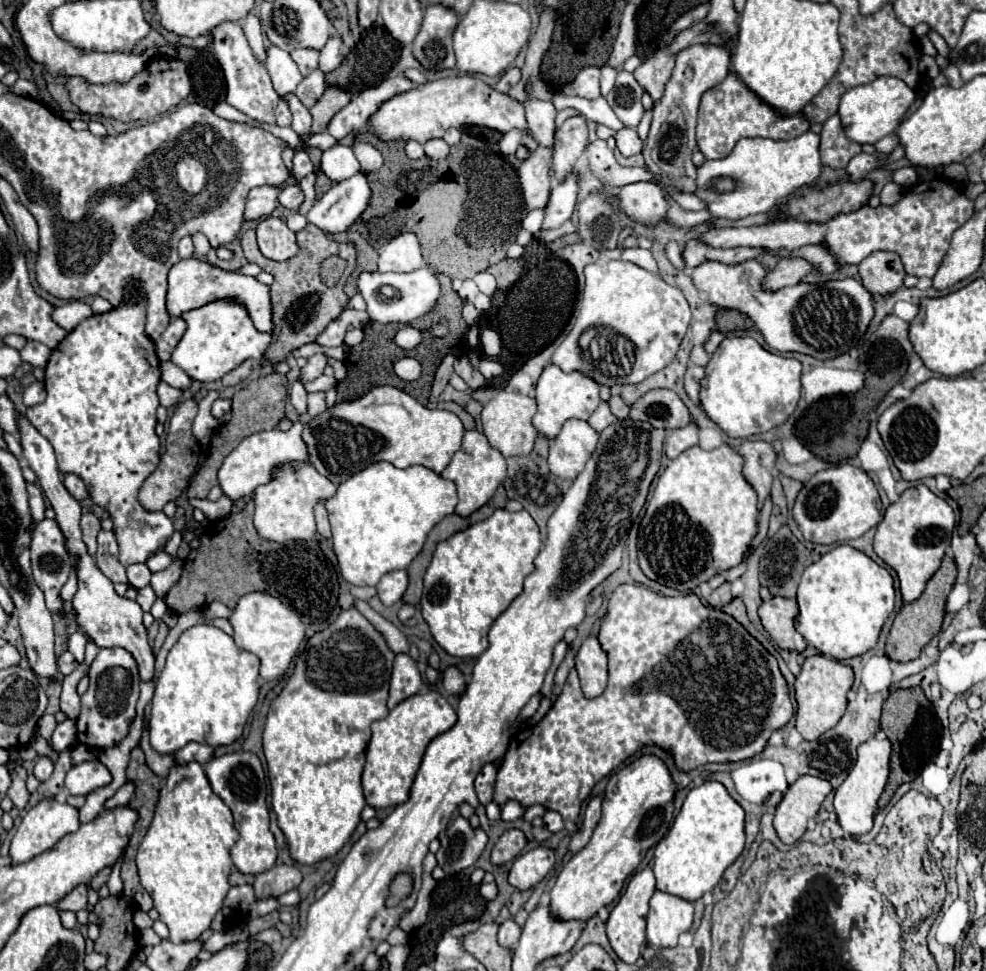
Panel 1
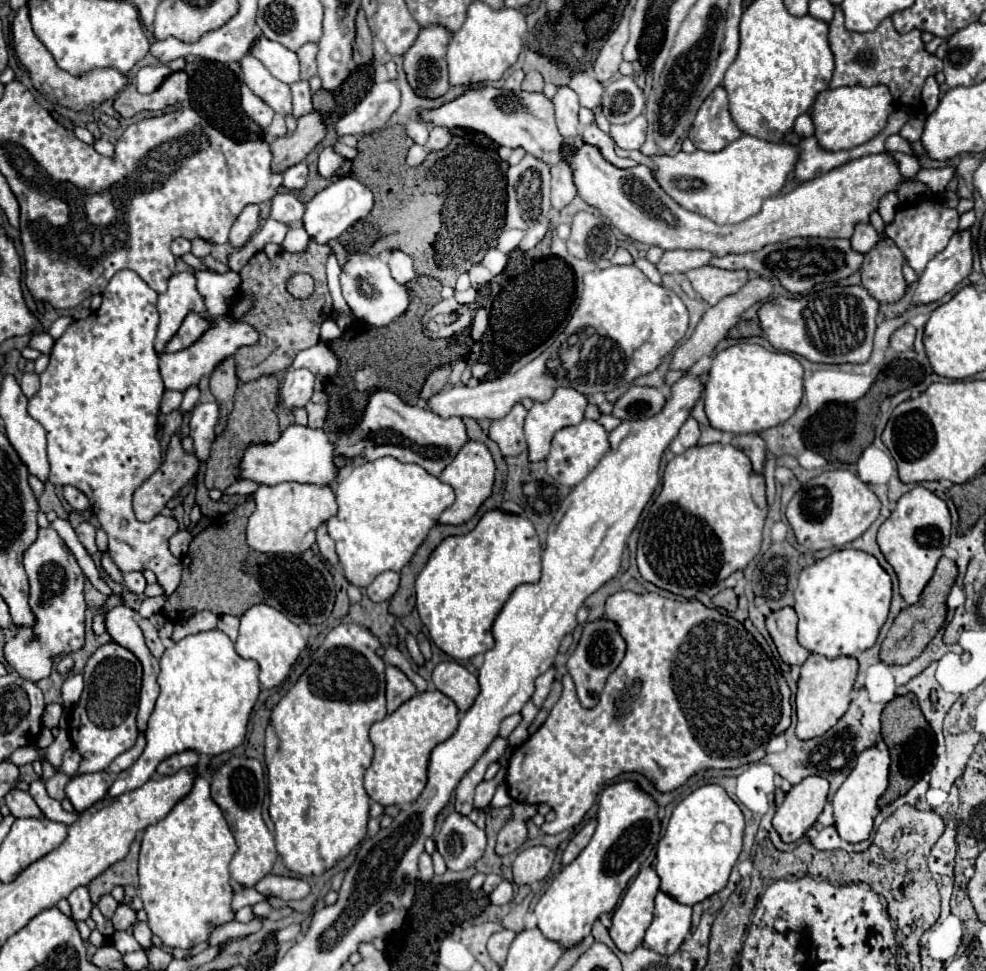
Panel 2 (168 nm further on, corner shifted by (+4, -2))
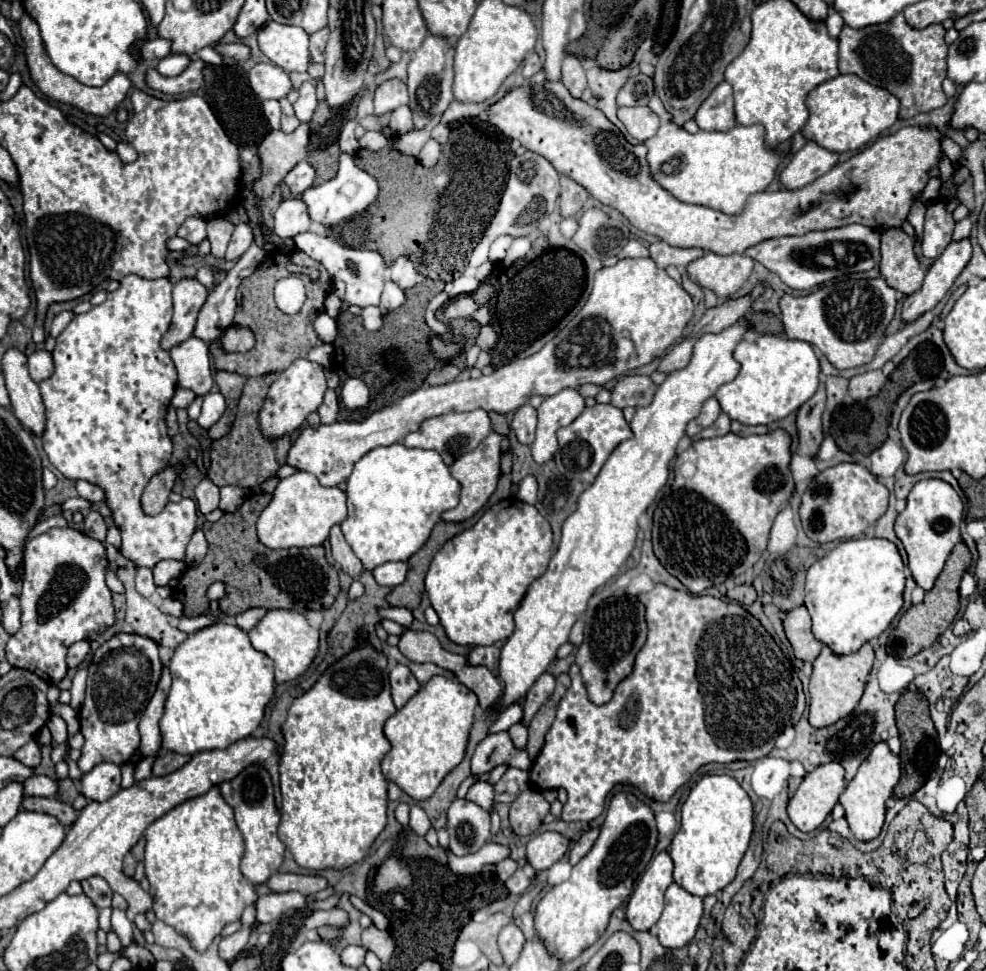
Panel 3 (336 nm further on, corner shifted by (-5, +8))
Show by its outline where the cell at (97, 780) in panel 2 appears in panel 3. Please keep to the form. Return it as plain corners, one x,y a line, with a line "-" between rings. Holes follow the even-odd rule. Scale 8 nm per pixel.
100,763
82,777
82,795
92,801
106,801
120,791
120,767

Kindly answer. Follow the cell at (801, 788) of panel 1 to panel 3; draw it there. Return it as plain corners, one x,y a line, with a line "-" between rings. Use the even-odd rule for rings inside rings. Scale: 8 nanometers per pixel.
826,763
810,771
788,803
788,815
800,831
814,831
830,815
846,789
844,767

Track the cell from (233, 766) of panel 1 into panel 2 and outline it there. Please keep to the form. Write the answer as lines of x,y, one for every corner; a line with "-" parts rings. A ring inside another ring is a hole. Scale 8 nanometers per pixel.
231,757
229,761
225,761
211,779
211,797
221,807
237,841
237,853
229,863
231,877
239,885
253,887
261,877
265,877
271,871
277,859
275,839
261,819
261,807
265,799
265,779
261,763
249,757

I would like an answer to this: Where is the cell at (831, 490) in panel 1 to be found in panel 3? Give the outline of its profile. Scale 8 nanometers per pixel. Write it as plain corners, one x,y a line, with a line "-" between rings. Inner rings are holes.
840,463
814,477
802,495
800,519
804,533
818,543
860,537
868,525
876,523
888,507
888,489
858,463

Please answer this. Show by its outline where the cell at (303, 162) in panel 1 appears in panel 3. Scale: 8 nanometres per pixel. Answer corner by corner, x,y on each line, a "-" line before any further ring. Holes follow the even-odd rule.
302,161
302,163
298,163
288,175
286,175
286,179
284,179
284,183
290,187
290,191
292,191
292,195
302,195
308,187
312,187
312,183
314,183
314,167
310,165
310,163
306,163
306,161

